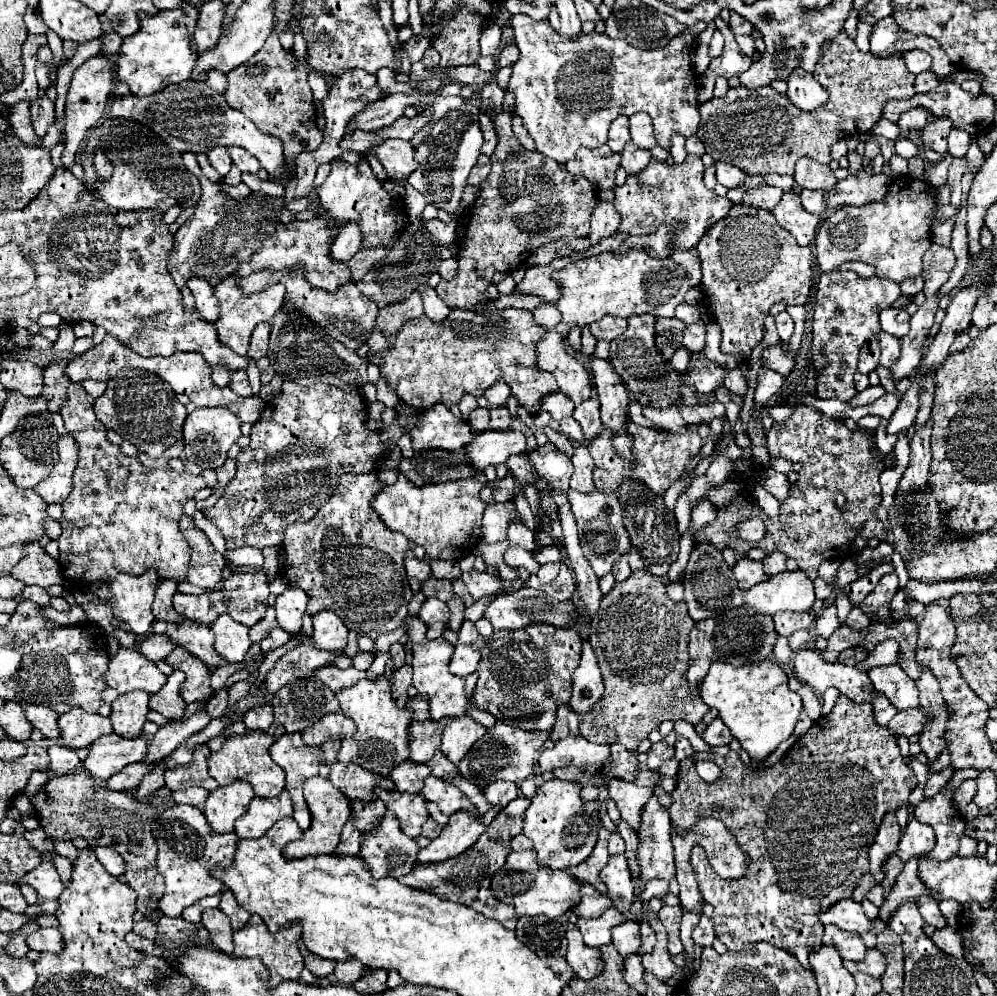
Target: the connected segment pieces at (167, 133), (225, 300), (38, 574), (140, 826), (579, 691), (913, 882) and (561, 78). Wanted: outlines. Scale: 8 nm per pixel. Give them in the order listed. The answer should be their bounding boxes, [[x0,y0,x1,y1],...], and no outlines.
[[109,79,291,177],[215,273,285,355],[11,543,63,589],[31,773,163,917],[569,641,603,713],[879,857,939,923],[507,13,707,163]]

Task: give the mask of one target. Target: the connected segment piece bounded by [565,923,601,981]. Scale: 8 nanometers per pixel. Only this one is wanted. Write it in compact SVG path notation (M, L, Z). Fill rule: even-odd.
M567 923L567 931L565 931L565 937L569 941L569 947L567 947L567 963L571 965L571 969L575 971L577 977L581 979L593 979L601 973L601 957L599 957L599 951L597 949L591 949L583 943L583 937L577 929L577 925L573 923Z

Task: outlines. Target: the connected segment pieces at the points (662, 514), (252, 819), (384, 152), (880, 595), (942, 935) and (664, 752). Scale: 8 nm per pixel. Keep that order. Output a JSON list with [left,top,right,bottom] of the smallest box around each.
[[617,479,679,577],[235,791,291,839],[365,139,417,181],[859,573,899,625],[931,925,963,957],[647,741,673,771]]

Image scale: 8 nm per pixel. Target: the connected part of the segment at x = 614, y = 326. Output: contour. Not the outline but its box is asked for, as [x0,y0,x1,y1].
[589,315,627,341]

